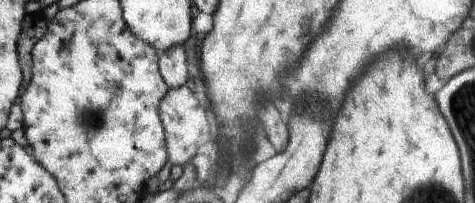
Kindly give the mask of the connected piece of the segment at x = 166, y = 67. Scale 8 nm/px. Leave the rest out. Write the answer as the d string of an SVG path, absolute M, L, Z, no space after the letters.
M183 45L161 51L158 55L158 69L165 84L172 89L188 84L187 57Z

